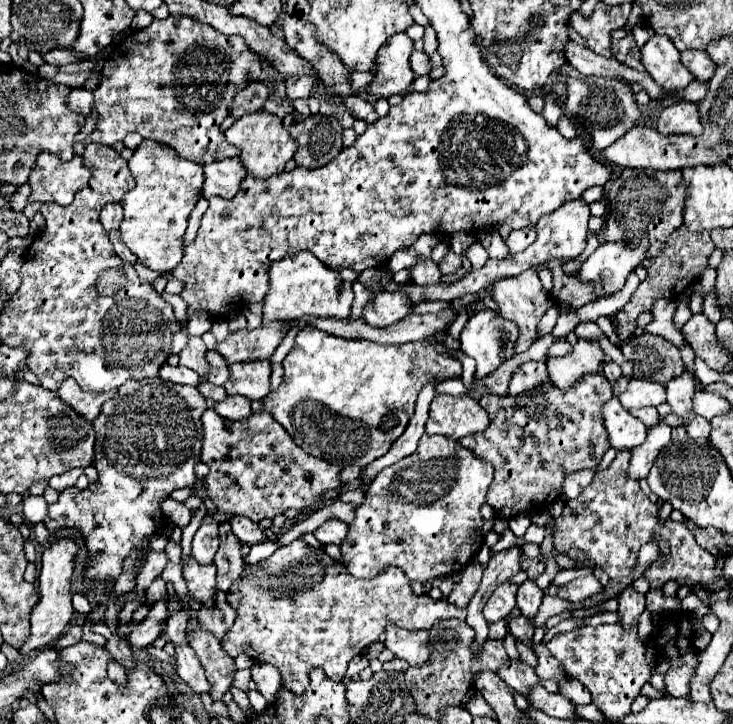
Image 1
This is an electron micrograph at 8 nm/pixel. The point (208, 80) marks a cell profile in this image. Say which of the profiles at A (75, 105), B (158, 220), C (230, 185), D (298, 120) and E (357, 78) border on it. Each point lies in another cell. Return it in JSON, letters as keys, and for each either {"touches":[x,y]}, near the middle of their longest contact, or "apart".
{"A":{"touches":[93,100]},"B":{"touches":[184,157]},"C":{"touches":[220,160]},"D":"apart","E":"apart"}

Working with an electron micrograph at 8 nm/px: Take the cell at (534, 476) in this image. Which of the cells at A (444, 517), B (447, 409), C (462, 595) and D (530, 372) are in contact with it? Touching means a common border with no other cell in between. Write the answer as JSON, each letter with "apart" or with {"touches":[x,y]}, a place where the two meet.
{"A":{"touches":[482,460]},"B":{"touches":[485,428]},"C":"apart","D":{"touches":[529,390]}}

